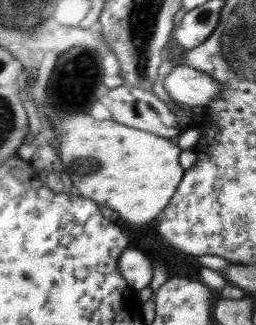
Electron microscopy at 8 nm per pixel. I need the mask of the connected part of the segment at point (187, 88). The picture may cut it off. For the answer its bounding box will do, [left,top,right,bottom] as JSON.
[162,65,222,106]

